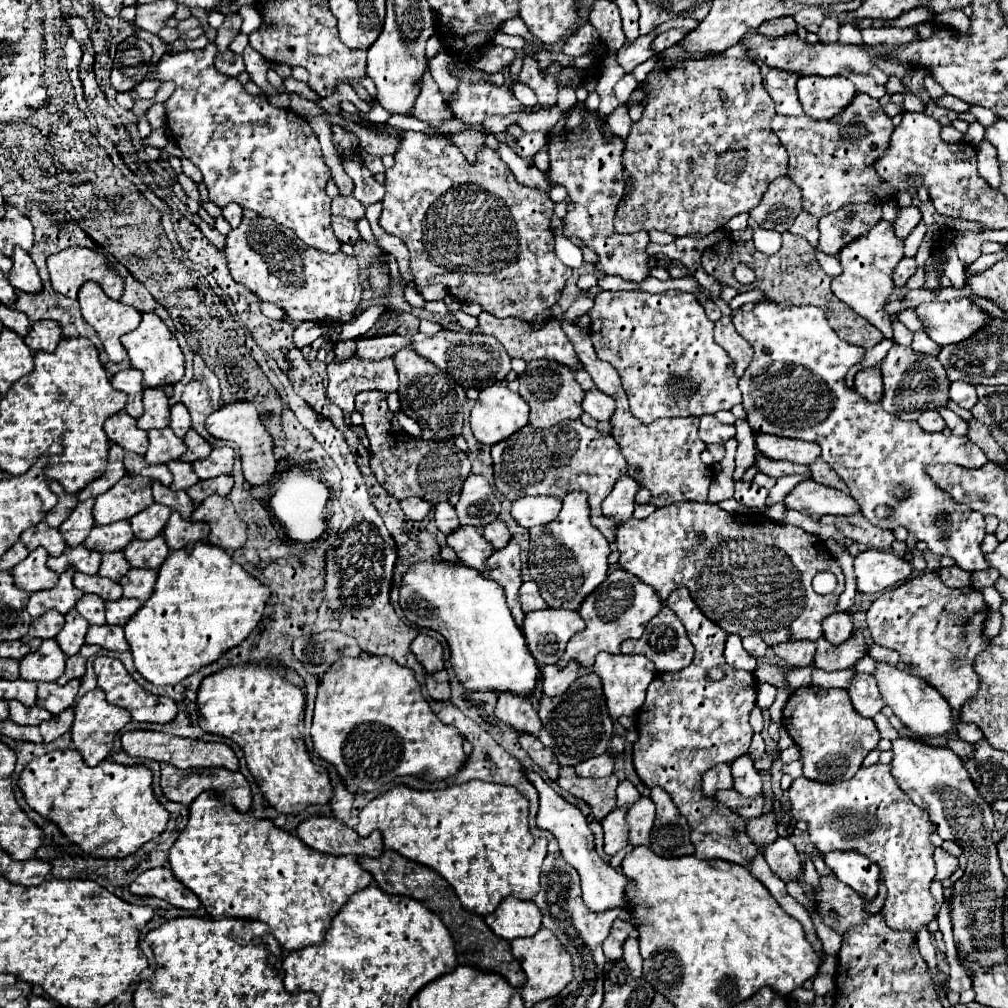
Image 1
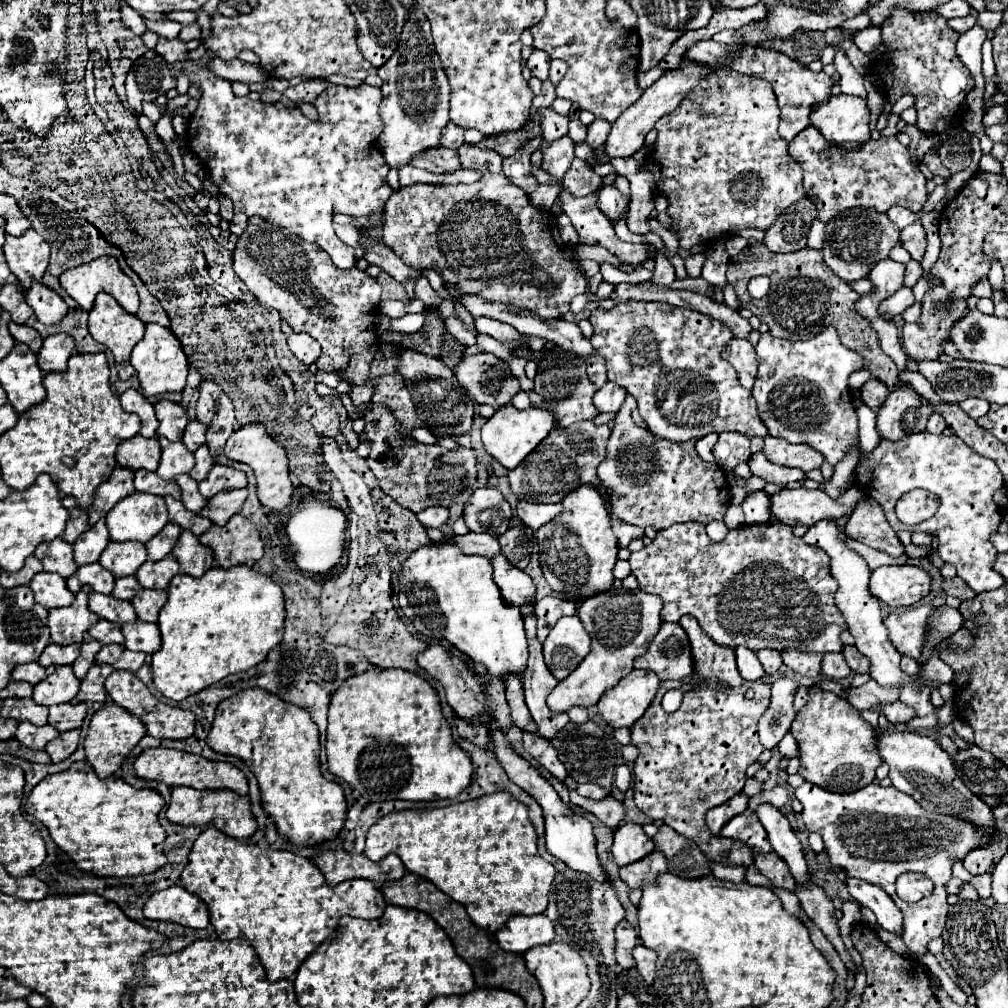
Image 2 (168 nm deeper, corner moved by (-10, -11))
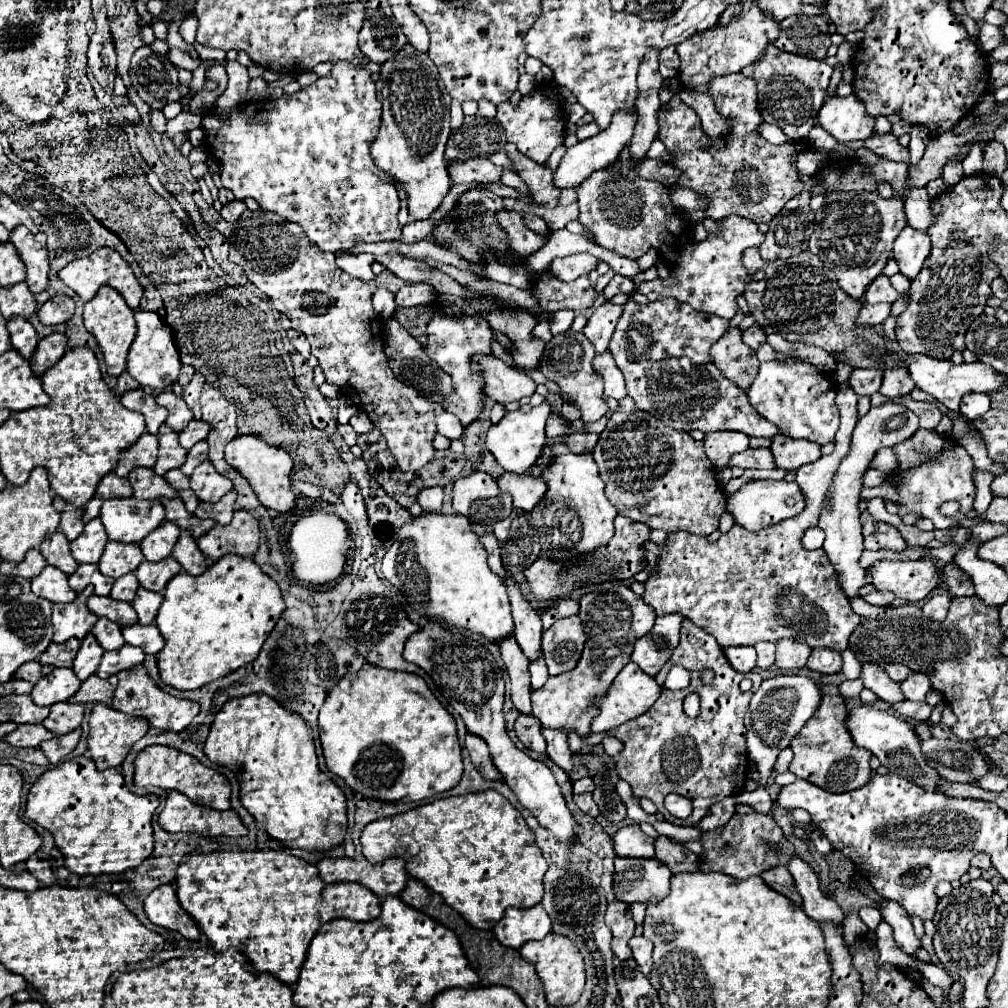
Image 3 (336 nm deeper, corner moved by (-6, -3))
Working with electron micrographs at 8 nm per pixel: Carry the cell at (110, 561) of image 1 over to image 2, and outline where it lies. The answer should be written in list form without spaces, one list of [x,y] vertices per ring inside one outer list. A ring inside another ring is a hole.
[[[130,575],[130,577],[120,577],[120,579],[116,579],[116,587],[114,587],[112,595],[114,595],[116,599],[132,601],[132,597],[134,597],[138,591],[140,591],[140,583],[136,581],[134,575]]]

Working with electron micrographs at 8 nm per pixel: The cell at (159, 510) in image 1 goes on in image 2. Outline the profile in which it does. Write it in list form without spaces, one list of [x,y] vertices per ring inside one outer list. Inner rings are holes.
[[[166,523],[164,531],[160,531],[160,535],[154,535],[154,539],[150,539],[150,543],[146,545],[148,549],[148,559],[150,561],[158,561],[164,559],[164,555],[168,555],[174,547],[174,543],[178,541],[180,535],[180,527],[176,523]]]

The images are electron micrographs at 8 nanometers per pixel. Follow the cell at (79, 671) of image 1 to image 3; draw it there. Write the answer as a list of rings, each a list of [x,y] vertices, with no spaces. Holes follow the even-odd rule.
[[[92,675],[90,679],[86,679],[82,683],[82,687],[78,689],[76,695],[72,695],[72,699],[68,699],[68,703],[106,703],[112,705],[112,695],[116,691],[116,675],[108,677],[108,679],[100,679],[98,675]]]

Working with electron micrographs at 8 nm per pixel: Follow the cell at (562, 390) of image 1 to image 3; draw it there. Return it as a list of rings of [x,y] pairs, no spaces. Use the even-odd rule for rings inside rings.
[[[576,331],[570,333],[562,333],[552,337],[552,341],[548,341],[546,349],[544,349],[544,357],[542,357],[542,365],[540,369],[546,371],[546,375],[562,387],[562,391],[574,399],[578,411],[582,413],[584,421],[598,421],[600,417],[604,417],[608,413],[608,405],[602,401],[604,395],[604,381],[600,379],[600,375],[596,375],[594,367],[592,367],[592,359],[594,359],[596,351],[592,347],[592,343]]]

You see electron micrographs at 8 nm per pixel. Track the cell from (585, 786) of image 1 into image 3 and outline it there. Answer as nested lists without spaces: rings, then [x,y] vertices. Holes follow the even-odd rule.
[[[582,793],[582,795],[574,795],[574,803],[584,811],[584,813],[588,813],[588,815],[592,815],[592,817],[598,817],[598,805],[594,803],[594,799],[592,799],[592,793]]]

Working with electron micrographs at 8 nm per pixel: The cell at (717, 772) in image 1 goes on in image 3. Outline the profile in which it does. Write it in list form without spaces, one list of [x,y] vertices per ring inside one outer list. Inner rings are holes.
[[[726,797],[718,803],[714,803],[710,807],[710,811],[706,813],[706,817],[696,825],[702,833],[704,831],[712,831],[716,827],[724,827],[724,823],[728,823],[728,819],[732,819],[734,815],[734,797]]]

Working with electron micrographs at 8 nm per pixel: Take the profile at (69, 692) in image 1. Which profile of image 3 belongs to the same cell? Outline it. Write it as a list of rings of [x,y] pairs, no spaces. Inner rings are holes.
[[[56,703],[50,707],[50,715],[48,719],[44,719],[42,725],[54,735],[66,735],[80,727],[82,717],[84,717],[84,705]]]

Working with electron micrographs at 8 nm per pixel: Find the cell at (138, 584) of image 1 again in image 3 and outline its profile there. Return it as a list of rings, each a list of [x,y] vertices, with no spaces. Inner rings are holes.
[[[140,587],[140,591],[136,593],[136,599],[132,601],[132,607],[138,613],[138,623],[152,625],[156,619],[160,603],[162,603],[162,593],[154,593],[154,591]]]

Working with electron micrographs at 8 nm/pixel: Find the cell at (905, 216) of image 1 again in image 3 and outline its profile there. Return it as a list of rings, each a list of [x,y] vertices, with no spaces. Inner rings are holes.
[[[906,227],[894,243],[894,259],[900,263],[902,273],[912,281],[930,253],[930,239],[926,233]]]

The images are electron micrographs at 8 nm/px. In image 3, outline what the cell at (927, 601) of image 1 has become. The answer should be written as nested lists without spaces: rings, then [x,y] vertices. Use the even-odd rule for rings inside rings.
[[[850,599],[850,605],[860,617],[874,617],[876,619],[876,617],[884,615],[884,611],[886,611],[886,607],[874,607],[874,605],[866,603],[864,599]]]

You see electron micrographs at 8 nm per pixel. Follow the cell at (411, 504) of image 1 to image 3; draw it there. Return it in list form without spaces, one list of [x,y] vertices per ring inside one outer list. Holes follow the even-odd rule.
[[[426,487],[418,495],[418,503],[422,505],[424,511],[436,511],[438,513],[442,509],[442,497],[444,497],[442,487]]]

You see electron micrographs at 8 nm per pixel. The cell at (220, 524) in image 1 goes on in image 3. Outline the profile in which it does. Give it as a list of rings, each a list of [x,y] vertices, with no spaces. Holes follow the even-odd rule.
[[[238,509],[234,511],[234,517],[228,525],[214,525],[196,543],[208,559],[218,561],[228,553],[252,557],[258,549],[258,539],[260,539],[258,521],[248,511]]]

